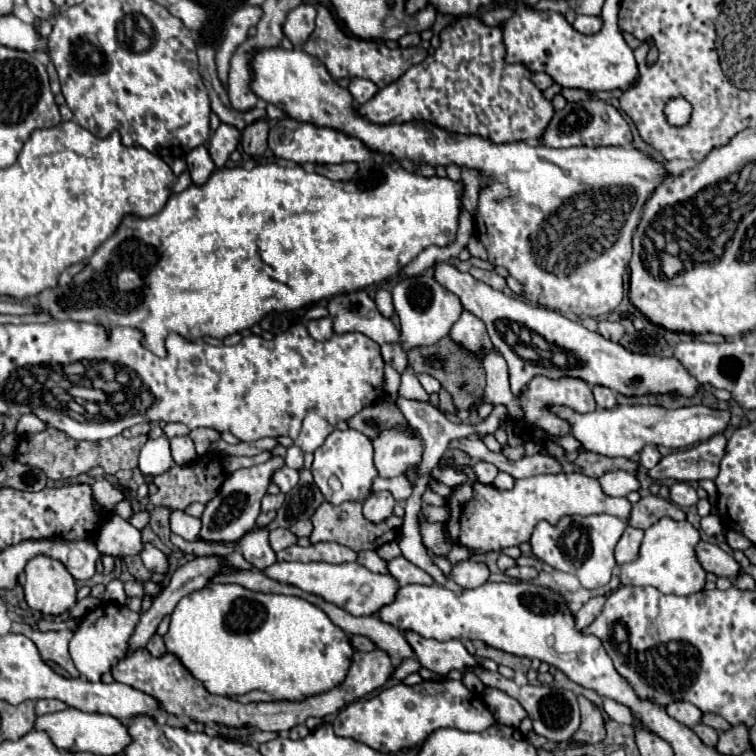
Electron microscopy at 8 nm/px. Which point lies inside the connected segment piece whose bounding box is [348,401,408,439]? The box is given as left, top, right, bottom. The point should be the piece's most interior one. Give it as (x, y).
(373, 420)

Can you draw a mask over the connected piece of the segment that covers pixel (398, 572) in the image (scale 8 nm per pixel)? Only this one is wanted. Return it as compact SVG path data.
M396 557L388 563L388 569L392 573L392 577L400 583L400 585L406 585L406 583L422 583L422 585L432 585L434 579L422 571L420 567L416 567L414 563L410 563L406 557Z

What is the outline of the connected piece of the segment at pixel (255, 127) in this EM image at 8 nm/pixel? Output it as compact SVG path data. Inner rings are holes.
M258 119L242 131L242 149L250 157L260 157L268 149L268 121Z

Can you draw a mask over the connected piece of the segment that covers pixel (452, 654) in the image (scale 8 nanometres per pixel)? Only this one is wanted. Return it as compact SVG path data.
M406 631L406 639L408 639L416 659L422 663L422 667L430 669L432 673L448 675L452 669L472 671L478 667L493 672L498 670L498 665L492 659L482 659L482 657L470 655L458 639L450 639L450 641L424 639L412 631Z

